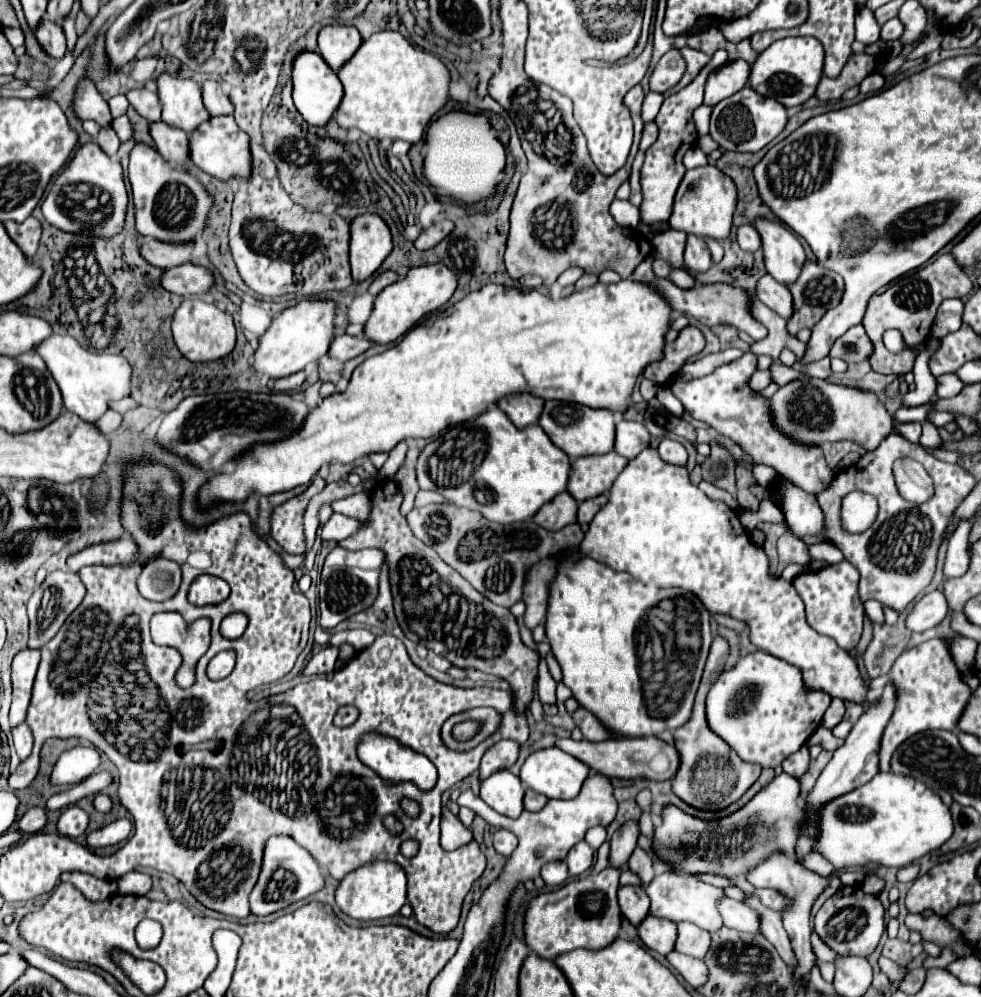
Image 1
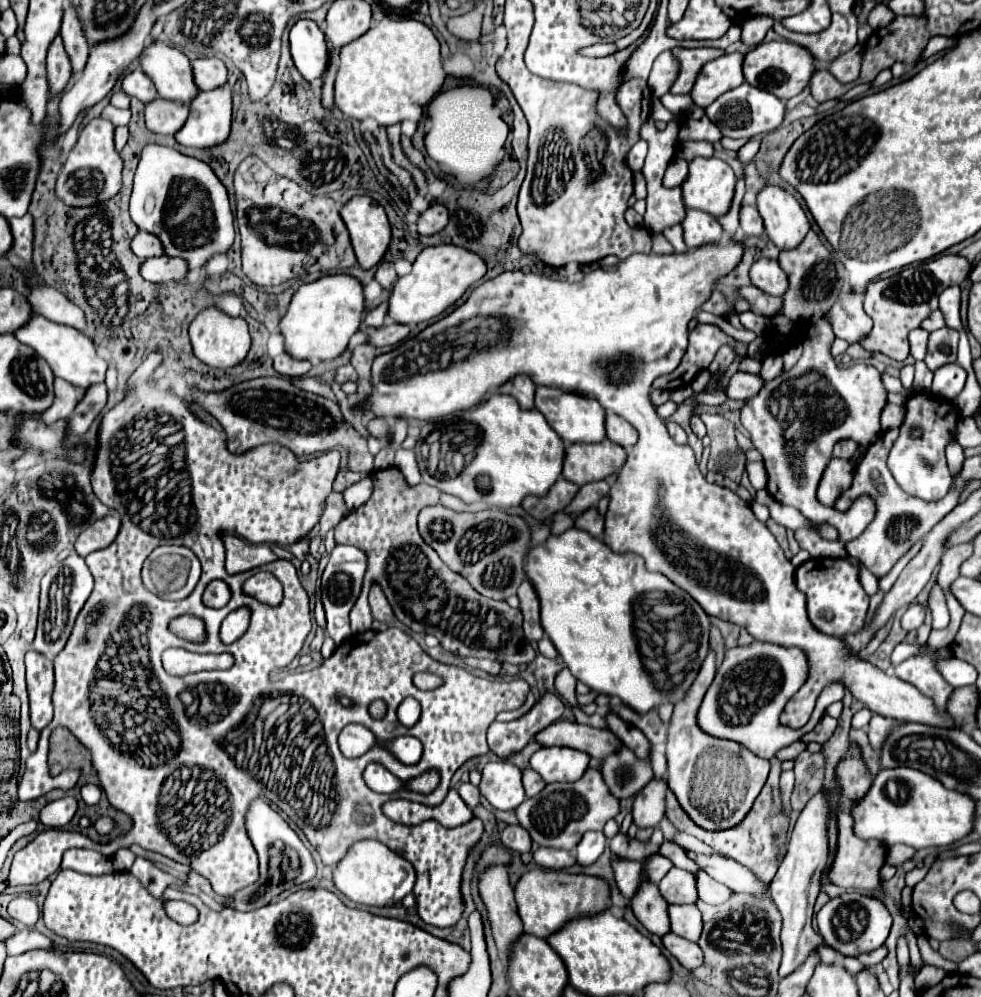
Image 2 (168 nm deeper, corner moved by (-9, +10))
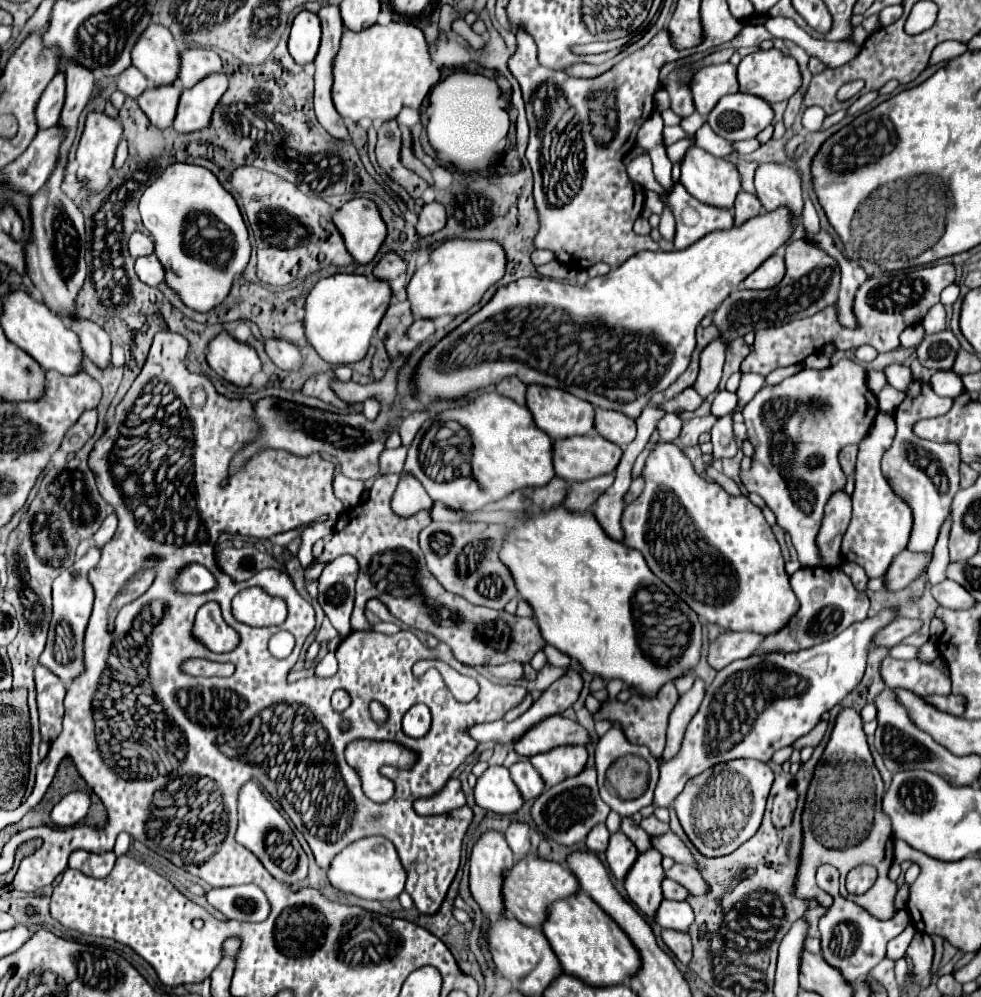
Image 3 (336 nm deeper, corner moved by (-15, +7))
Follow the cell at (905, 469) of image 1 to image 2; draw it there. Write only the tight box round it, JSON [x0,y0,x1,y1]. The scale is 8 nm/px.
[888,392,958,500]

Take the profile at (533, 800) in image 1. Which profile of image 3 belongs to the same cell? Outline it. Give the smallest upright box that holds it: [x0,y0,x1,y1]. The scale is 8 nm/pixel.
[510,761,544,799]

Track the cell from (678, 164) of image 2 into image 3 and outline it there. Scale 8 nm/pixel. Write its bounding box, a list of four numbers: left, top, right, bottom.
[668,183,734,249]

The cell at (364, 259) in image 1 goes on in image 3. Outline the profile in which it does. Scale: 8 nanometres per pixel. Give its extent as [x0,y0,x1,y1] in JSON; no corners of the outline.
[332,197,386,265]

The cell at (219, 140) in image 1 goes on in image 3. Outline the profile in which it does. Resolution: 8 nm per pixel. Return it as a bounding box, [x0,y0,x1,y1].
[172,73,228,133]

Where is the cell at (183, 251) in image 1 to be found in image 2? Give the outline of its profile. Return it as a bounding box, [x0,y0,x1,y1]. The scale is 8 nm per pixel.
[132,230,162,260]

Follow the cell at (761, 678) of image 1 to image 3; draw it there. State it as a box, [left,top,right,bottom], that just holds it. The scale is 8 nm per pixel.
[654,609,896,807]

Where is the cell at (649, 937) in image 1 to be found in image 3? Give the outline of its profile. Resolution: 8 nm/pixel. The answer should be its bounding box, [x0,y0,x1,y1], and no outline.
[624,849,662,917]

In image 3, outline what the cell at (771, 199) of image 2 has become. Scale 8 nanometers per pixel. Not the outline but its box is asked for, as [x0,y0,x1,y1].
[754,163,802,217]

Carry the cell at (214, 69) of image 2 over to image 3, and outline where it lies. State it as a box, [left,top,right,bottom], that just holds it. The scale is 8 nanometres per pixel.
[180,49,222,87]

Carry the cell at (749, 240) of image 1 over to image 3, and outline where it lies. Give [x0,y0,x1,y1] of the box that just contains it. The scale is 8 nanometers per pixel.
[734,191,762,225]

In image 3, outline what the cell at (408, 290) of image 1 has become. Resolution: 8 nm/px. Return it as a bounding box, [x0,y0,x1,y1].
[408,239,506,319]

